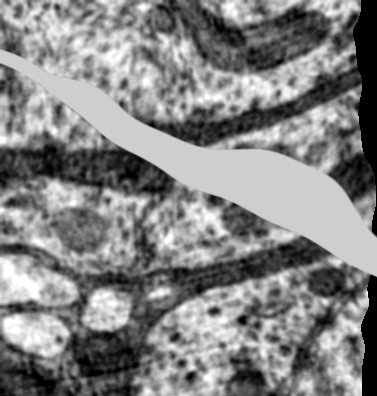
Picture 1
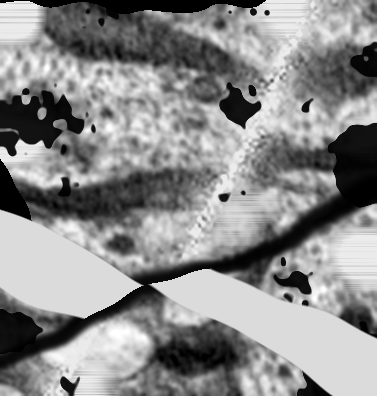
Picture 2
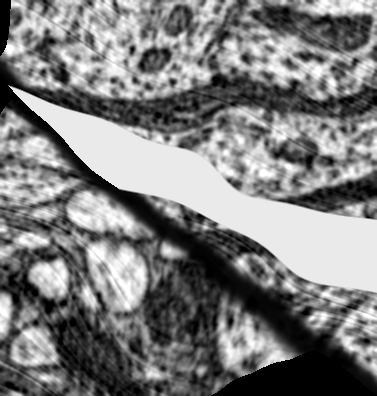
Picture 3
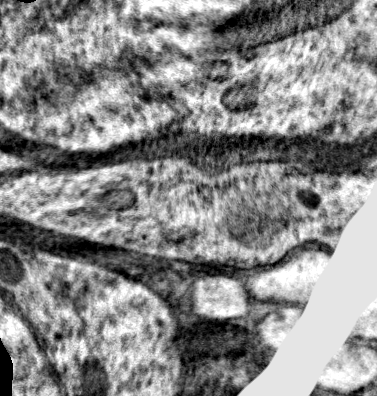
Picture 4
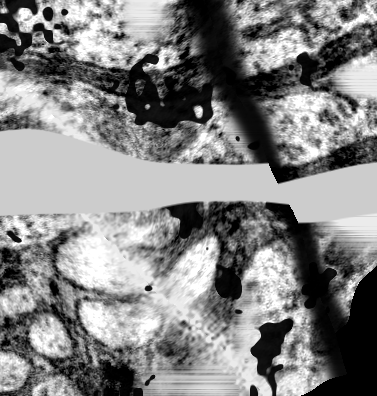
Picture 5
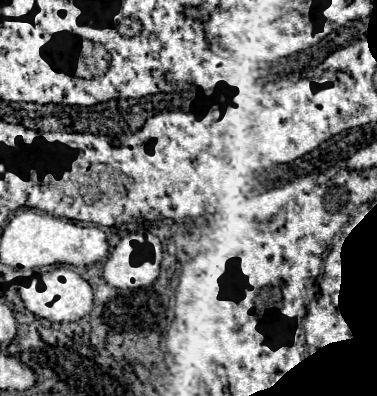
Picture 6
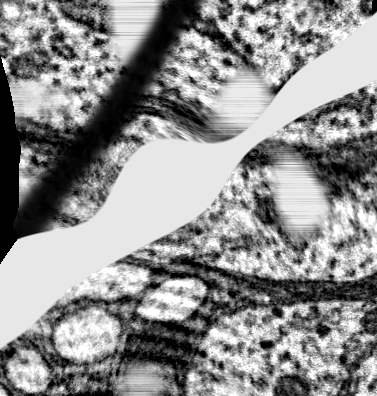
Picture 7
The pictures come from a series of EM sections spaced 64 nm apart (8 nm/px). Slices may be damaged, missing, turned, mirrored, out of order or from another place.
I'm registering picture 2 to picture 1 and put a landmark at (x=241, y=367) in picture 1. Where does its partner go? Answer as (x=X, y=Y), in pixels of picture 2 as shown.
(x=348, y=304)

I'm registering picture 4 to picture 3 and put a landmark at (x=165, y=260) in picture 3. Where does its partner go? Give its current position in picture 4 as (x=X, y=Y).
(x=244, y=316)

